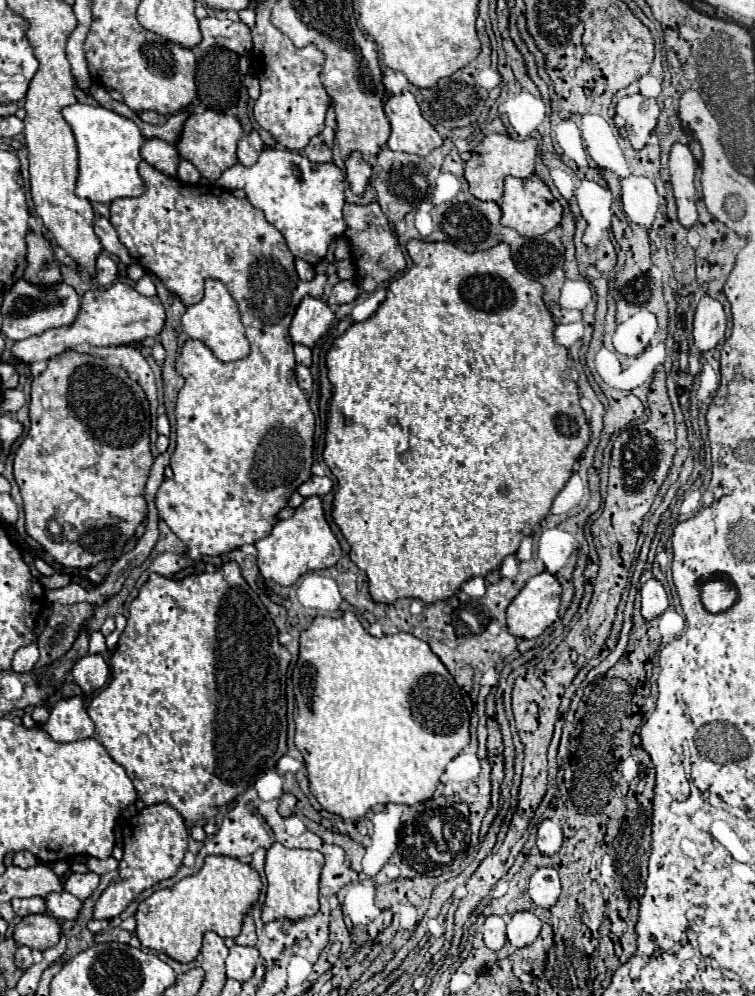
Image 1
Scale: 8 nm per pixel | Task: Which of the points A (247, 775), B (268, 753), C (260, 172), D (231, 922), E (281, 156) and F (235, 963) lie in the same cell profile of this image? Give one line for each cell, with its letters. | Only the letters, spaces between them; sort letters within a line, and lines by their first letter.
A B
C E
D
F

